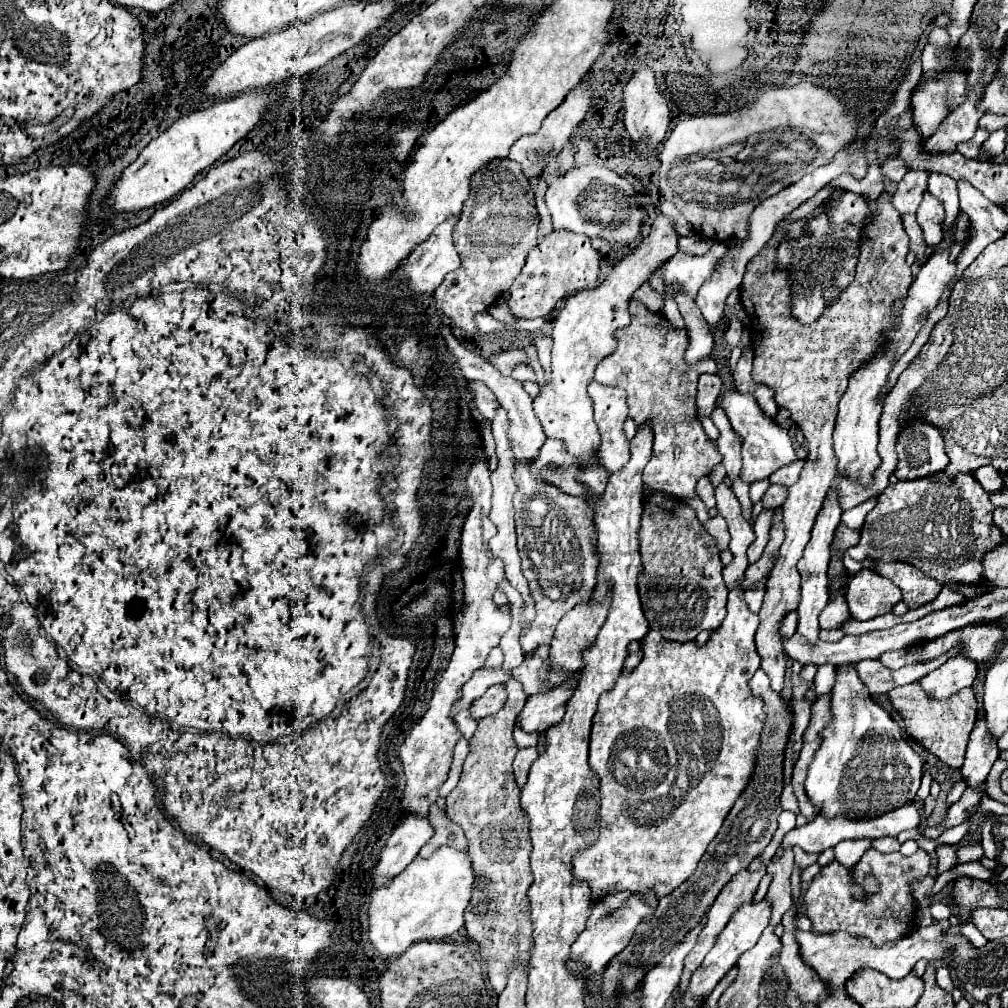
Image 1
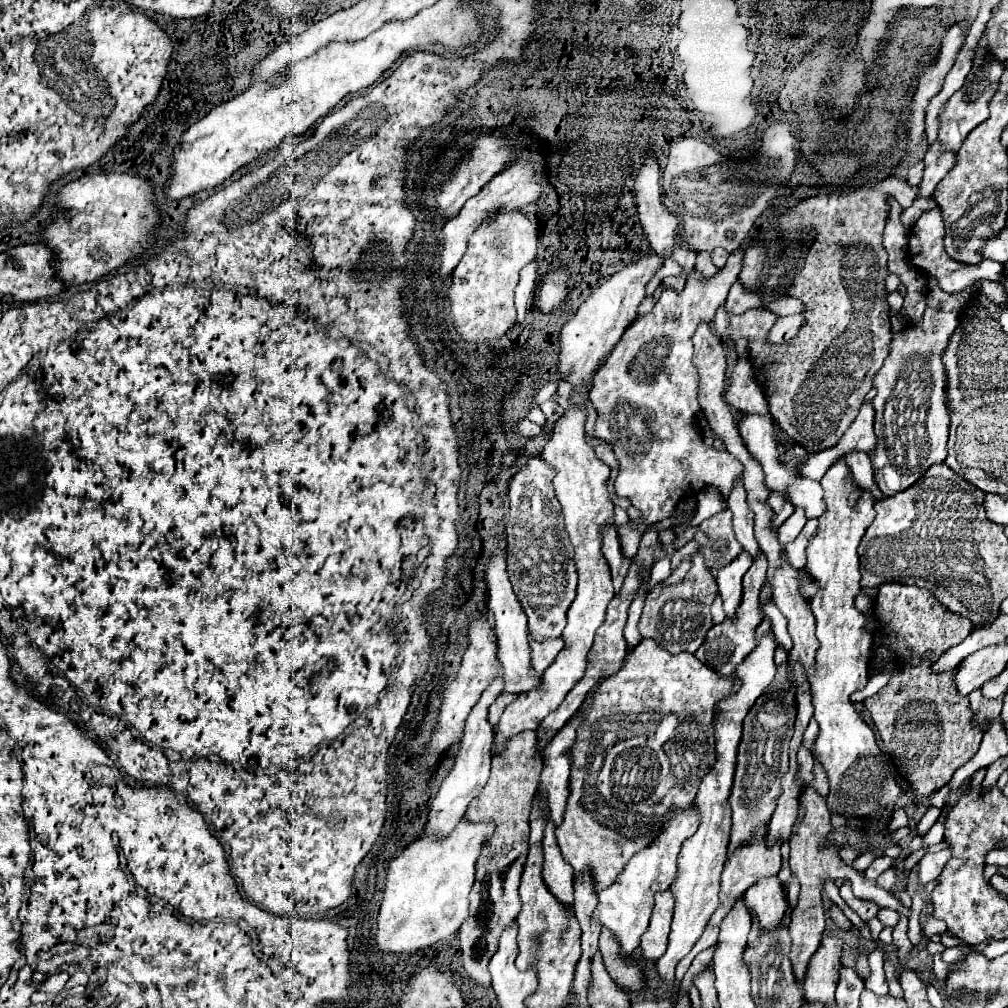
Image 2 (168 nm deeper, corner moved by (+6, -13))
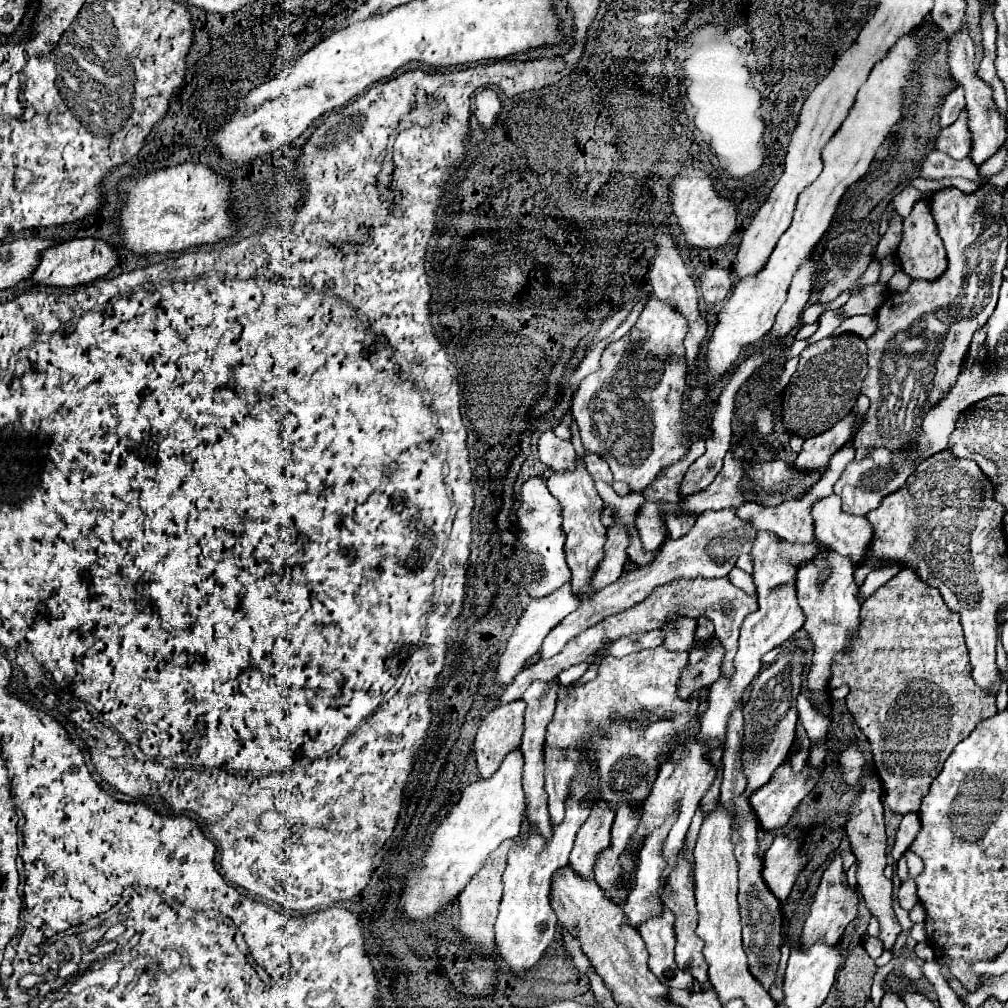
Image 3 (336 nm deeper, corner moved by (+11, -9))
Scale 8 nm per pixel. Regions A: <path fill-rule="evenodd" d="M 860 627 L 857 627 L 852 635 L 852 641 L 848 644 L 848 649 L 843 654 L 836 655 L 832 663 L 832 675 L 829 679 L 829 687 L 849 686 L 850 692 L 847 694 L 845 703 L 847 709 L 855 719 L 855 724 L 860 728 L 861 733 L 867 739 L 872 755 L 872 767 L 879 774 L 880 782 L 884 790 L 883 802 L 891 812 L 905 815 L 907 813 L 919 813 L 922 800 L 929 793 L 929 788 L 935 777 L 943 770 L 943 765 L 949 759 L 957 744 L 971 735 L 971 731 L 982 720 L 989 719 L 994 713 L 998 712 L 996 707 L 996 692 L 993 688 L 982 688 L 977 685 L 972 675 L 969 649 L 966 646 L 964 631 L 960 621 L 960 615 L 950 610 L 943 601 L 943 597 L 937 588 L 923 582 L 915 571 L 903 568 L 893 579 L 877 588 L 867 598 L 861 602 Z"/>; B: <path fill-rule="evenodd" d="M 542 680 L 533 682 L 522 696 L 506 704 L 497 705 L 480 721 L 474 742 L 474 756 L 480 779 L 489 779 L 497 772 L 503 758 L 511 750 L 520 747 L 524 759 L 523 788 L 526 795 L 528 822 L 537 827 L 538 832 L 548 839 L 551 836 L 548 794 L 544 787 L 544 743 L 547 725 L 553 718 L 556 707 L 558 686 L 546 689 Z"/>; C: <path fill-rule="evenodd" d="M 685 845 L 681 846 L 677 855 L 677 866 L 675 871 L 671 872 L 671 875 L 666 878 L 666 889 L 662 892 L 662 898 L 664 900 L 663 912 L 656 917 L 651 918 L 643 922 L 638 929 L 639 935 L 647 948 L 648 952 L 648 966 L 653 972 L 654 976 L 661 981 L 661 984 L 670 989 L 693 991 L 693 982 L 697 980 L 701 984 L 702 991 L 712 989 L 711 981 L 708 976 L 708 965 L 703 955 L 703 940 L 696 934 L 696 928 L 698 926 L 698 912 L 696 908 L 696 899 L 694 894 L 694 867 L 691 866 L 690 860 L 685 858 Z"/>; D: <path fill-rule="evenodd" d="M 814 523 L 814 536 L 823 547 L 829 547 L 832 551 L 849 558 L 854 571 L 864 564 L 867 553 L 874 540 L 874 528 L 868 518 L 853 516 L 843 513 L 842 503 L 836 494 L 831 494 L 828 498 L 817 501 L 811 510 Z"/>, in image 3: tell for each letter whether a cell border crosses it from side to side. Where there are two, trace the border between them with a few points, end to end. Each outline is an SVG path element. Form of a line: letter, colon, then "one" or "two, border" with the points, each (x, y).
A: one
B: two, border (522, 699), (525, 708), (520, 746)
C: two, border (664, 907), (674, 917), (673, 959), (681, 970), (687, 971), (694, 979)
D: one

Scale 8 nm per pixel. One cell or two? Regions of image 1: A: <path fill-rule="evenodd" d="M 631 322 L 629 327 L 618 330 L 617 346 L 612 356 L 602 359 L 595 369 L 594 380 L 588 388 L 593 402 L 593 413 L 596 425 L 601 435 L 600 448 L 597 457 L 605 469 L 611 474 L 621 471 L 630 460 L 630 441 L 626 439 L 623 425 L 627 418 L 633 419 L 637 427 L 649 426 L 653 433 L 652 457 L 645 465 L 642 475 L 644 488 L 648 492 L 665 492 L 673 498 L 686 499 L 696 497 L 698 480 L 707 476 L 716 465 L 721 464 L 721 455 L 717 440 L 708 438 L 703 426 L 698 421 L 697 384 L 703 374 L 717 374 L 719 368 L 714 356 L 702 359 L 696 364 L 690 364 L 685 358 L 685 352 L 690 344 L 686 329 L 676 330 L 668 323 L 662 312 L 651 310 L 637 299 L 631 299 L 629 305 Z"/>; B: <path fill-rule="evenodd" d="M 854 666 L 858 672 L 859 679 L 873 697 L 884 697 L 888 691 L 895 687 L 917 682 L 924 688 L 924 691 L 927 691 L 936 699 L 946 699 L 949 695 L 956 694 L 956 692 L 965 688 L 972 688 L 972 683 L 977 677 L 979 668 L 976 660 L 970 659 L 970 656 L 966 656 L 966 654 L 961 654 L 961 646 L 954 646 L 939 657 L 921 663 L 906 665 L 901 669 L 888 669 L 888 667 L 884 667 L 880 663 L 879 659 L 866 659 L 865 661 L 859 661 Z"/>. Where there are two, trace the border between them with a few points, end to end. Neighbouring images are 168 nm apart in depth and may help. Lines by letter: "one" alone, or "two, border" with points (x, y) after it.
A: two, border (594, 380), (618, 387), (624, 392), (628, 417)
B: two, border (960, 654), (951, 656), (917, 682)

